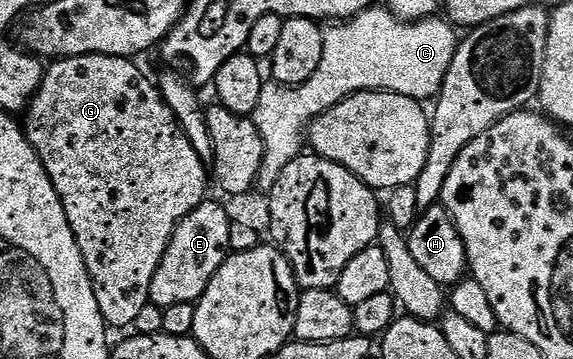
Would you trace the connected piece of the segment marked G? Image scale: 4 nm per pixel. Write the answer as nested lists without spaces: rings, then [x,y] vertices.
[[[66,56],[54,59],[46,67],[43,82],[33,96],[33,101],[23,113],[25,136],[39,154],[51,182],[63,202],[67,222],[75,234],[75,242],[83,254],[83,262],[89,271],[91,286],[95,290],[95,302],[99,302],[99,310],[110,329],[125,327],[128,329],[135,322],[135,318],[139,318],[143,306],[149,304],[151,282],[155,278],[155,270],[159,270],[159,262],[173,237],[173,231],[180,220],[187,218],[187,214],[191,210],[195,210],[206,200],[208,192],[205,191],[208,190],[209,184],[211,188],[211,176],[207,167],[196,154],[194,146],[191,146],[191,142],[185,136],[175,114],[165,104],[158,85],[152,79],[149,81],[133,64],[136,63],[124,56]]]

